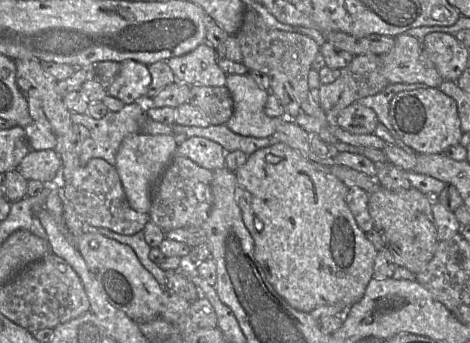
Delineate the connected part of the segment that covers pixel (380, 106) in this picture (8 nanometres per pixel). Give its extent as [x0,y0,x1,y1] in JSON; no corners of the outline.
[355,83,427,138]

